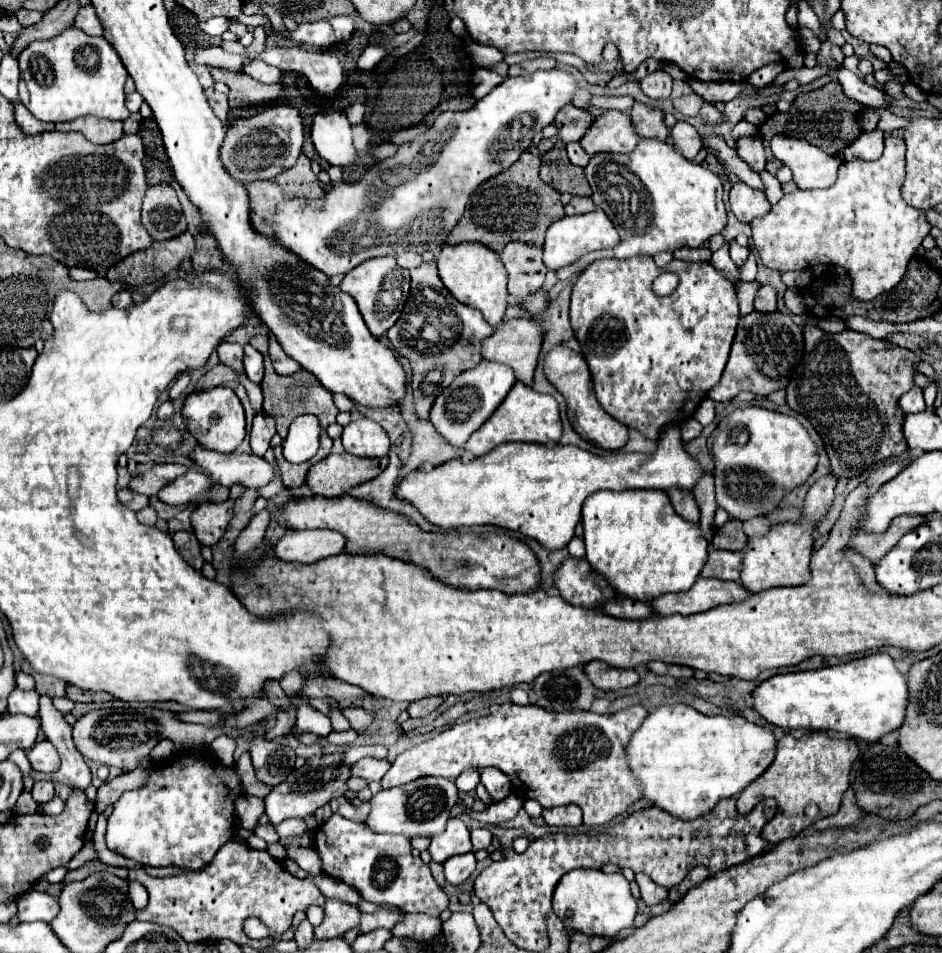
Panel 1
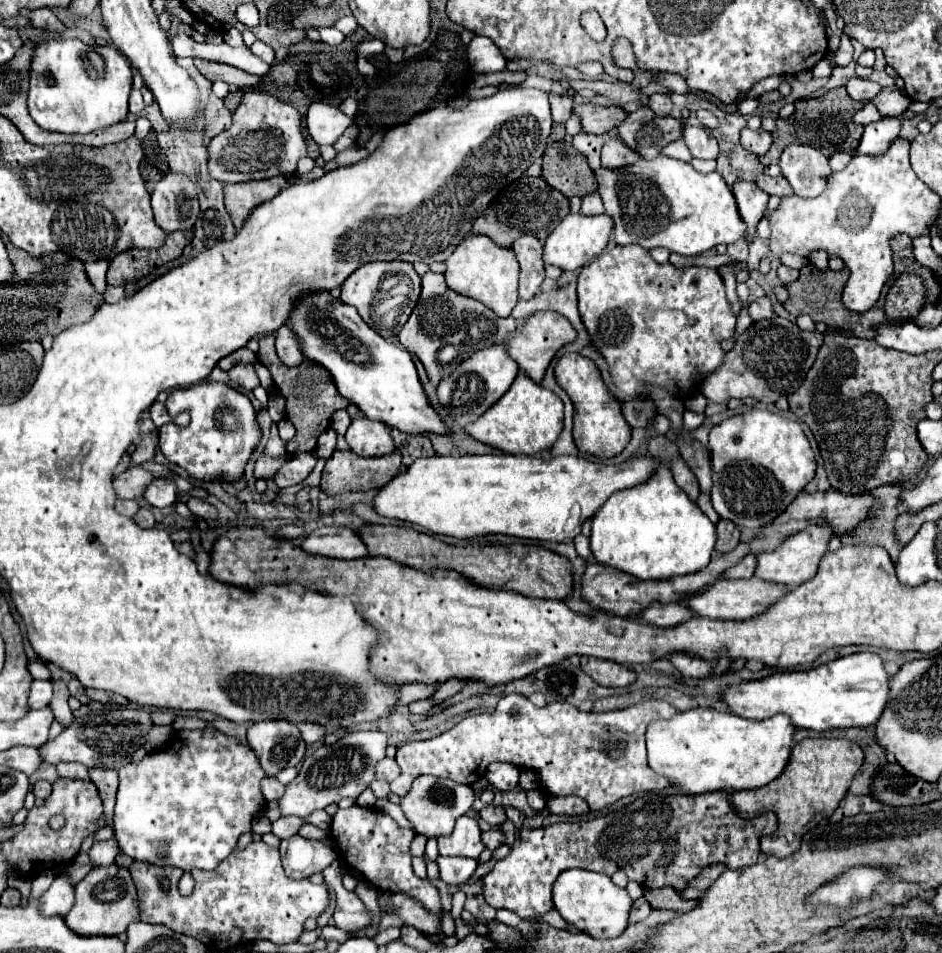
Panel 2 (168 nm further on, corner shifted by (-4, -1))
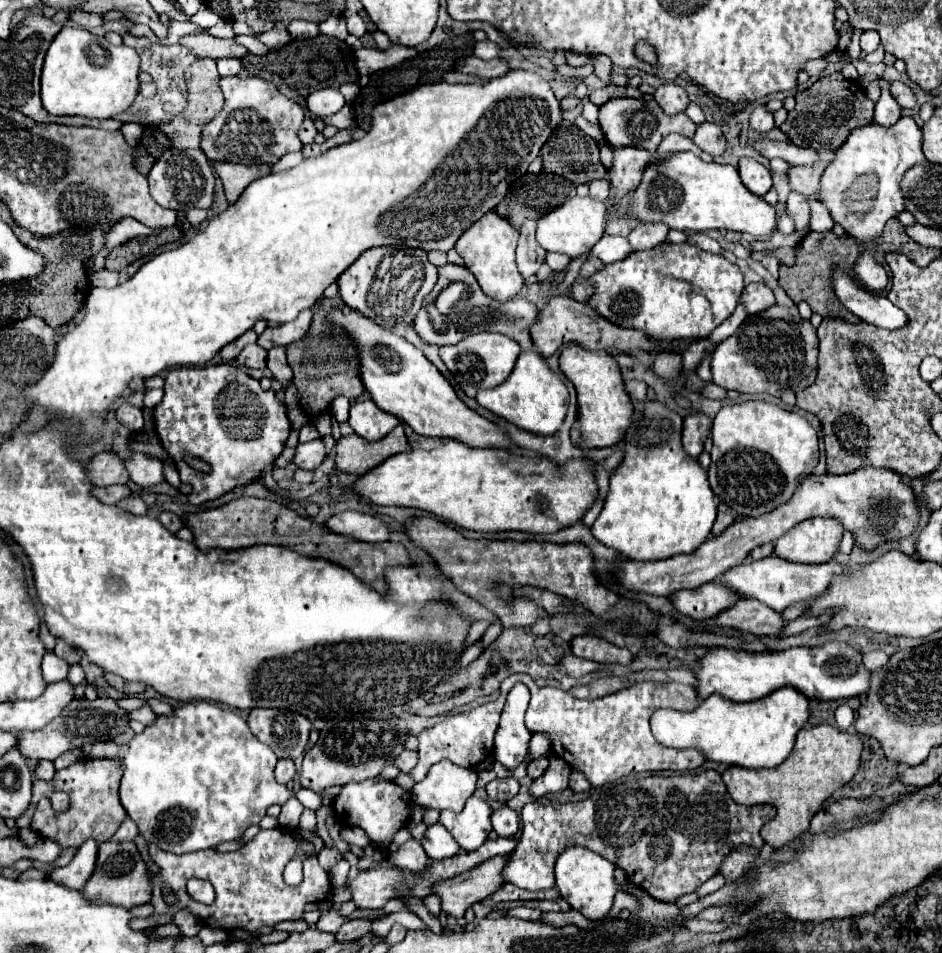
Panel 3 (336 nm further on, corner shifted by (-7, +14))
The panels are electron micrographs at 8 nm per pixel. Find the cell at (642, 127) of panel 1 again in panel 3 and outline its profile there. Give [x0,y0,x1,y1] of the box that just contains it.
[598,98,696,154]

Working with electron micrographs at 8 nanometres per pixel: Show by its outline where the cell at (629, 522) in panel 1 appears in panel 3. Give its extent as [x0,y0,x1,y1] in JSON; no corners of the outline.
[592,400,716,560]

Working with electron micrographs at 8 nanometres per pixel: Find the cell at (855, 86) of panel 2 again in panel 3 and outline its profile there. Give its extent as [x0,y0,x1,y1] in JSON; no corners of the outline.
[858,74,902,126]

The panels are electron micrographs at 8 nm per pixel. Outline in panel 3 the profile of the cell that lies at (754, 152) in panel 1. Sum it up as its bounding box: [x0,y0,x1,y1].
[750,106,774,132]

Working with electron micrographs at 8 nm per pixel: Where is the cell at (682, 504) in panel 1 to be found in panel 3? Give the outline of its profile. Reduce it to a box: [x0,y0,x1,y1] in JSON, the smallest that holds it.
[682,412,712,458]

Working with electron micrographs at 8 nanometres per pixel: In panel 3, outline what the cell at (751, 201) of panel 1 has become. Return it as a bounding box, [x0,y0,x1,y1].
[738,158,772,196]

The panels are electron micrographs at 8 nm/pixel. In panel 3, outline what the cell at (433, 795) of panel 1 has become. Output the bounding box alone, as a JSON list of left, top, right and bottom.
[412,760,476,812]

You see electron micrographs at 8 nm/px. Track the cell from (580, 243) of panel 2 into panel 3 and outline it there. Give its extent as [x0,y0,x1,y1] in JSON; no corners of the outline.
[536,196,606,258]

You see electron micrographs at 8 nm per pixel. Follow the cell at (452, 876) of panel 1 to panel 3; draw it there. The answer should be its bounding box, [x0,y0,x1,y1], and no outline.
[422,822,460,860]

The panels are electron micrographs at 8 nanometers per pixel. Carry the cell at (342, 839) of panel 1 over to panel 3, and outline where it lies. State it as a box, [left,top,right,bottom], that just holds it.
[332,778,412,846]

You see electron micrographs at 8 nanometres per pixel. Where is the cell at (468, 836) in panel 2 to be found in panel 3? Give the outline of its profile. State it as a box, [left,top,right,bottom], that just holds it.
[440,796,490,850]

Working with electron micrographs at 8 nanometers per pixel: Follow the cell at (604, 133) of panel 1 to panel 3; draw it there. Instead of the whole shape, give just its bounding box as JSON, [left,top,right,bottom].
[608,148,650,204]

